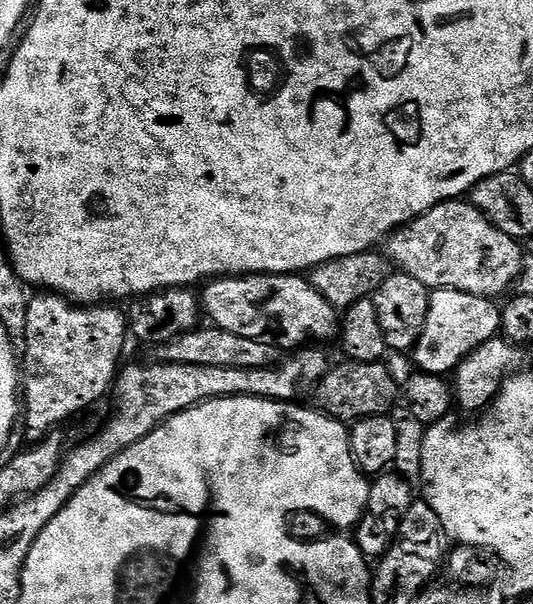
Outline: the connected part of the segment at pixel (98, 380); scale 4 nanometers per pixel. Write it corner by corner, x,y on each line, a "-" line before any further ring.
51,292
37,293
37,298
32,298
28,302
28,311
24,314
24,354
22,350
22,422
28,425
28,442
35,444
48,437
63,422
71,420
75,414
83,412
87,406
92,406
104,393
113,389
114,383
118,377
118,371
121,369
122,361
120,357
124,354
124,341
129,341
130,331
128,328
128,320
123,309
115,310
112,304
97,304
94,306
81,306
77,303
68,301
67,298
61,298
59,294

